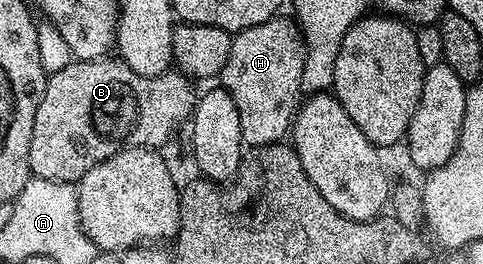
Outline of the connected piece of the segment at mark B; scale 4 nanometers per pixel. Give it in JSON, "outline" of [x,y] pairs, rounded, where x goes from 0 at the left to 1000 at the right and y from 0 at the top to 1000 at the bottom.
{"outline":[[[246,216],[141,239],[137,261],[106,273],[91,318],[87,383],[79,383],[79,428],[70,428],[70,489],[62,504],[60,652],[99,686],[157,701],[172,663],[195,640],[195,625],[217,617],[259,557],[331,564],[379,466],[383,477],[391,462],[410,371],[408,348],[398,348],[398,326],[400,303],[364,261],[319,292],[294,292]]]}

